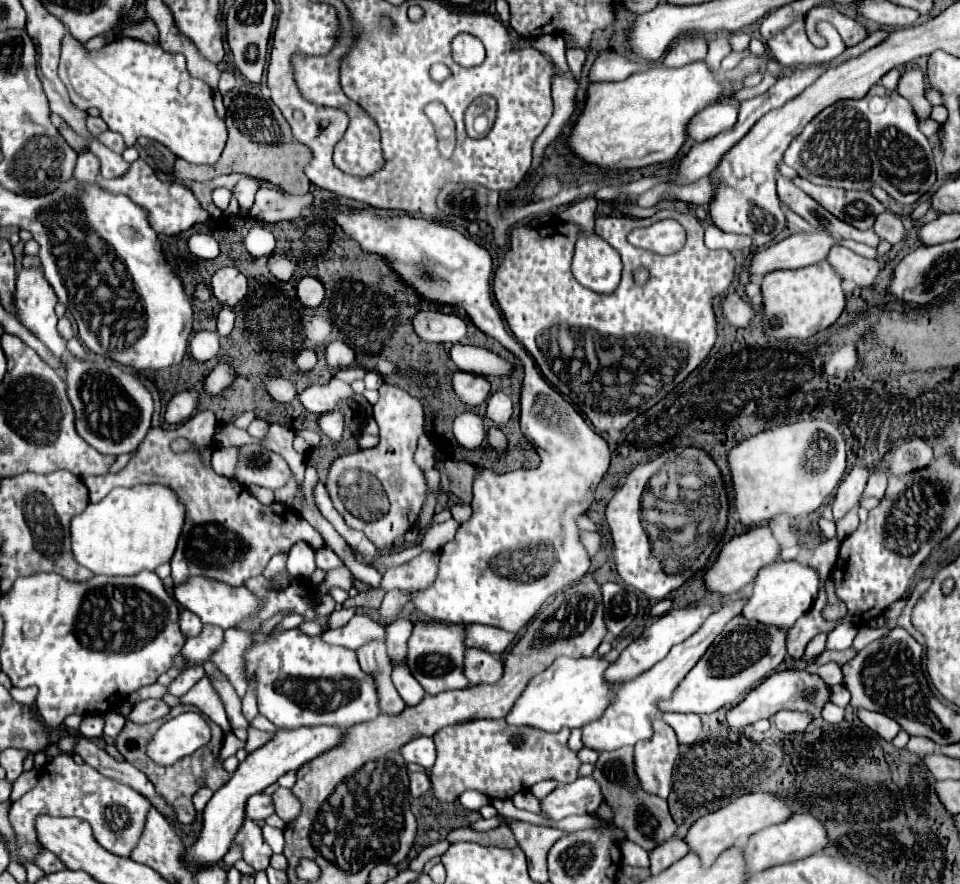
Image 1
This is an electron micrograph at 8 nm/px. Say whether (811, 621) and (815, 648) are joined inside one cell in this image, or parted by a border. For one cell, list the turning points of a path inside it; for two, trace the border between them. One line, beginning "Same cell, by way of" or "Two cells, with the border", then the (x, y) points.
Two cells, with the border (801, 662), (806, 646), (815, 637), (817, 637), (818, 634), (826, 633), (827, 635)

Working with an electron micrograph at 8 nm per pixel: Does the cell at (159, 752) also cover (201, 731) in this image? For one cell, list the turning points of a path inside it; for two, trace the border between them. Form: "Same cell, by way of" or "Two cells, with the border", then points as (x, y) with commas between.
Same cell, by way of (158, 751), (183, 728)

